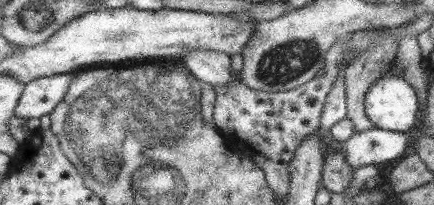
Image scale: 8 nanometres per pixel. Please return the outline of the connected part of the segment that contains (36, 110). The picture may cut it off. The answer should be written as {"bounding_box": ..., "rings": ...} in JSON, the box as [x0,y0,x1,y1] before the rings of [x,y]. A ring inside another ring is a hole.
{"bounding_box":[16,74,75,119],"rings":[[[75,74],[47,76],[27,83],[25,94],[16,110],[16,115],[29,119],[50,115],[62,102]]]}

